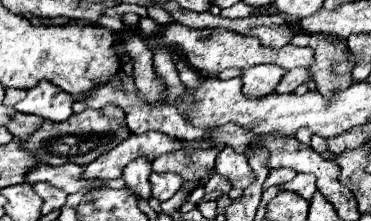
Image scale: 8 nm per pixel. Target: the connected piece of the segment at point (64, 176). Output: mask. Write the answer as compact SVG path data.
M38 164L36 168L32 168L26 174L26 182L28 184L36 184L36 182L48 182L64 192L78 192L82 188L98 188L102 184L102 180L76 180L76 176L80 176L82 166L76 164L64 164L64 166L48 166L48 164Z

